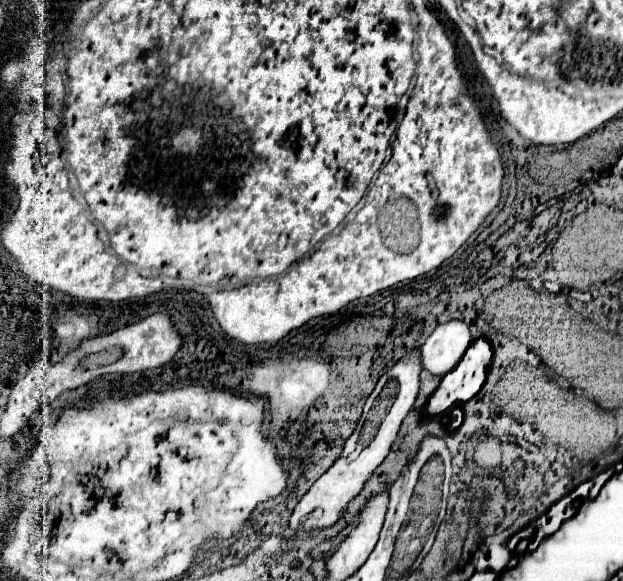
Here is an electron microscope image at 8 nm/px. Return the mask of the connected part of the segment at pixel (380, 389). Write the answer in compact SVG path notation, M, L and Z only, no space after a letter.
M413 347L409 349L387 373L383 373L369 395L365 409L357 421L357 427L353 435L345 441L341 455L337 461L311 485L311 489L303 495L303 499L297 503L291 519L289 529L291 531L311 531L311 529L325 529L331 527L341 511L347 507L347 503L363 489L363 483L371 477L375 467L387 457L393 439L397 437L401 421L407 417L407 413L413 409L417 391L419 391L419 373L421 373L421 349Z

